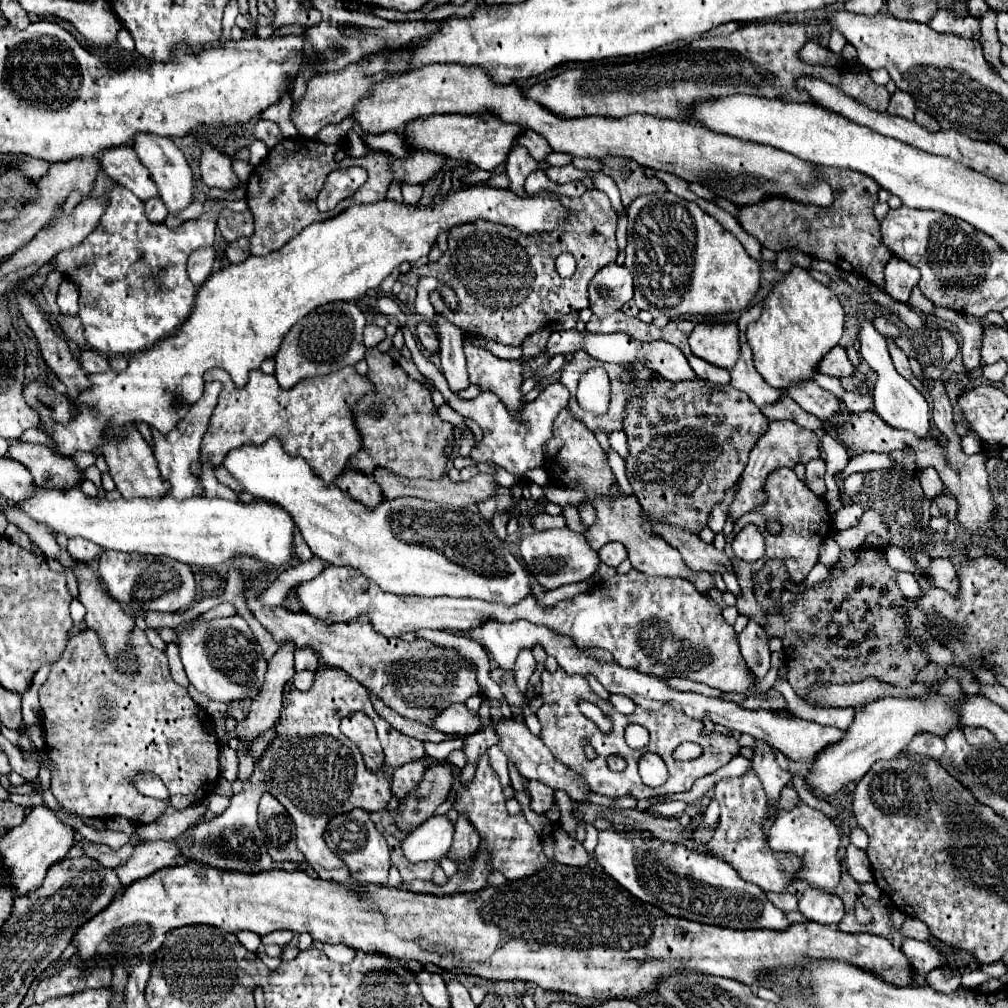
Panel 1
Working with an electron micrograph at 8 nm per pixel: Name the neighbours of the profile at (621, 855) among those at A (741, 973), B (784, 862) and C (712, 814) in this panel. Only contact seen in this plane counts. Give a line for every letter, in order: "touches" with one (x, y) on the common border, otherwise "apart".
A: touches (679, 916)
B: touches (737, 872)
C: apart

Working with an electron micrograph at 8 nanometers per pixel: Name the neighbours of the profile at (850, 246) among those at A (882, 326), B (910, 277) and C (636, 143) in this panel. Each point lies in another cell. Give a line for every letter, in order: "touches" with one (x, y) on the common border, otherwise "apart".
A: apart
B: touches (883, 272)
C: touches (799, 200)

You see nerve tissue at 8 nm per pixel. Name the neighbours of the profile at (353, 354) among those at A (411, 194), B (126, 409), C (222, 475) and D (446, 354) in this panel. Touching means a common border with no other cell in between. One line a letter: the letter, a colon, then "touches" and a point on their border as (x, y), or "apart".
A: apart
B: touches (288, 331)
C: apart
D: apart

